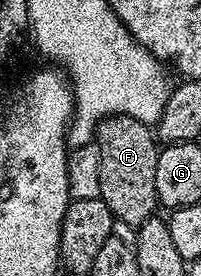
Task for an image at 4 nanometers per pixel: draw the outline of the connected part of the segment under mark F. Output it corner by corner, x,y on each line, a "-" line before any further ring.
110,115
96,126
94,146
100,155
99,198
106,201
119,222
121,219
131,229
139,229
158,211
154,173
158,169
160,151
153,128
129,115

